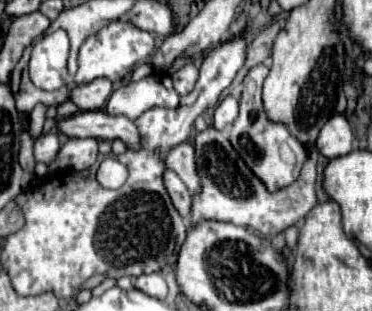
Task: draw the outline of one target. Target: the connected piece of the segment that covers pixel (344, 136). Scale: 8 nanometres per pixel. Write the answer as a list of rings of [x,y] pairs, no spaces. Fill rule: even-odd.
[[[337,114],[321,128],[319,138],[315,142],[315,148],[331,160],[331,158],[339,158],[339,156],[349,154],[351,142],[353,142],[351,124],[347,122],[345,116]]]

